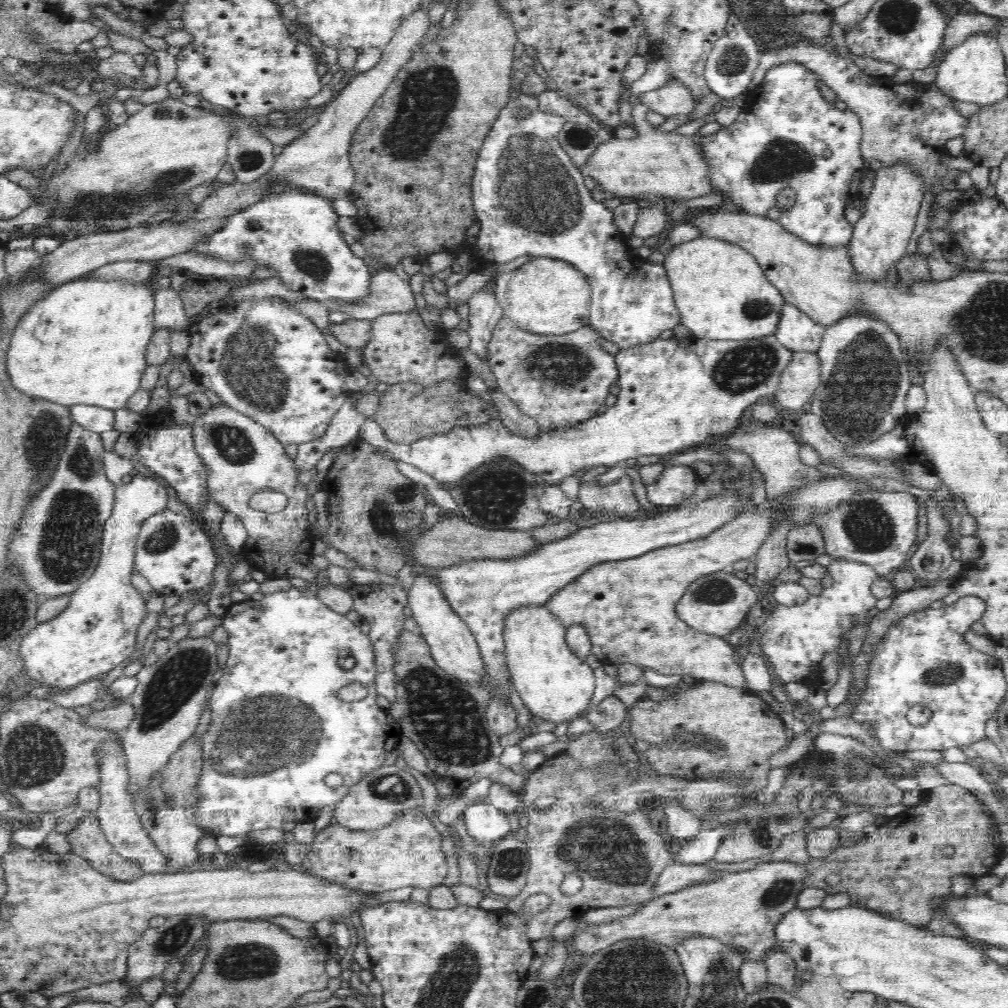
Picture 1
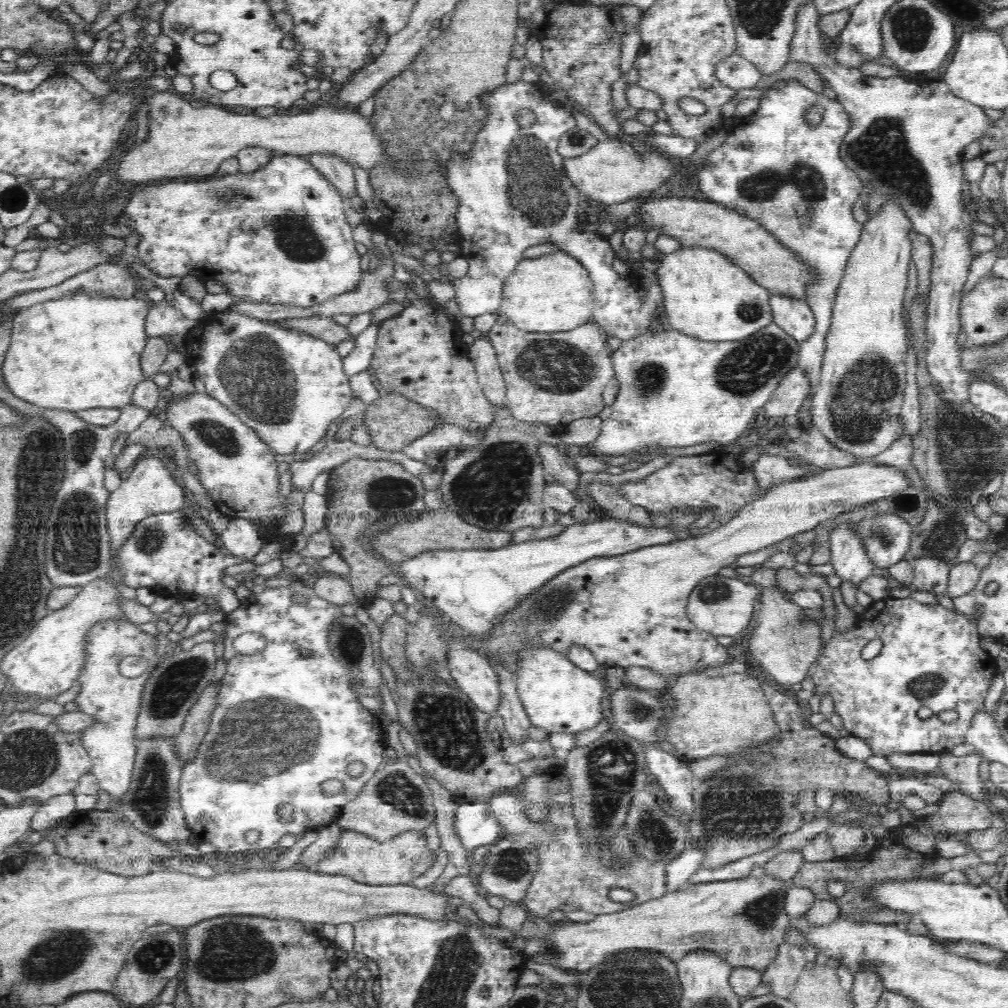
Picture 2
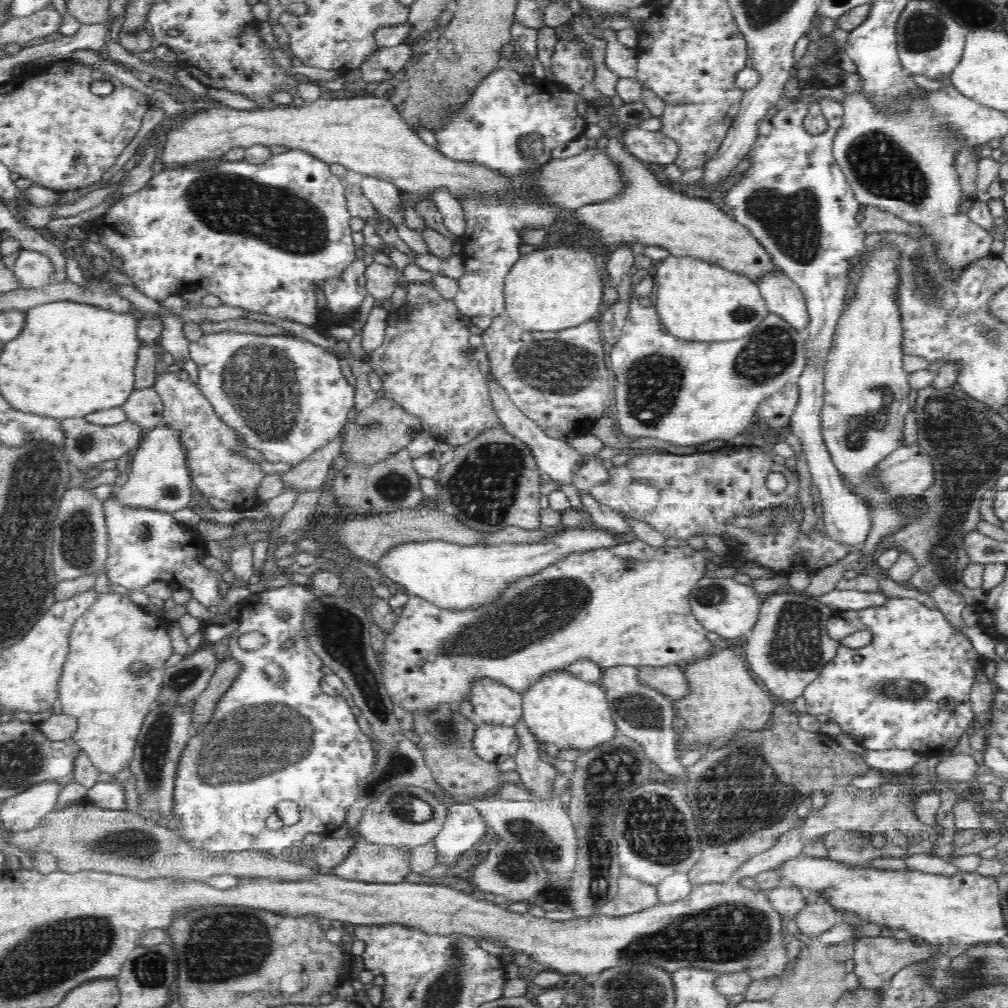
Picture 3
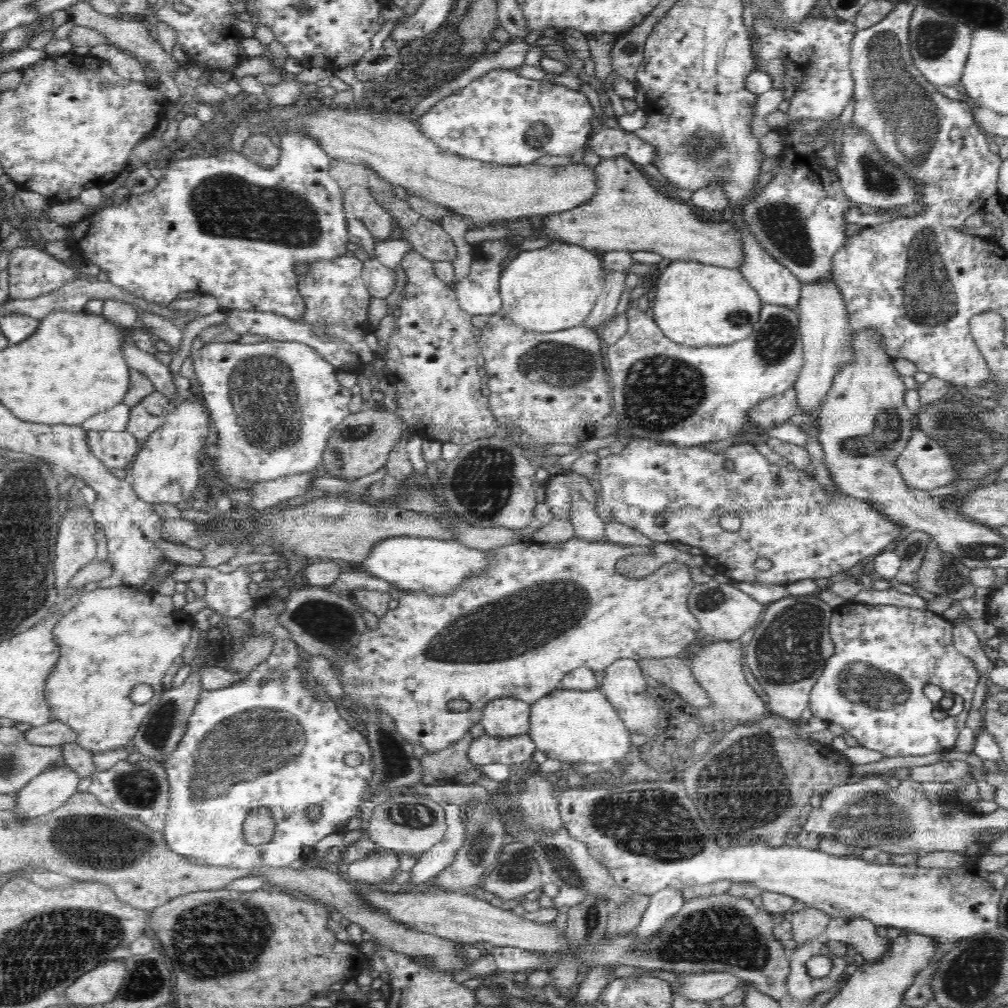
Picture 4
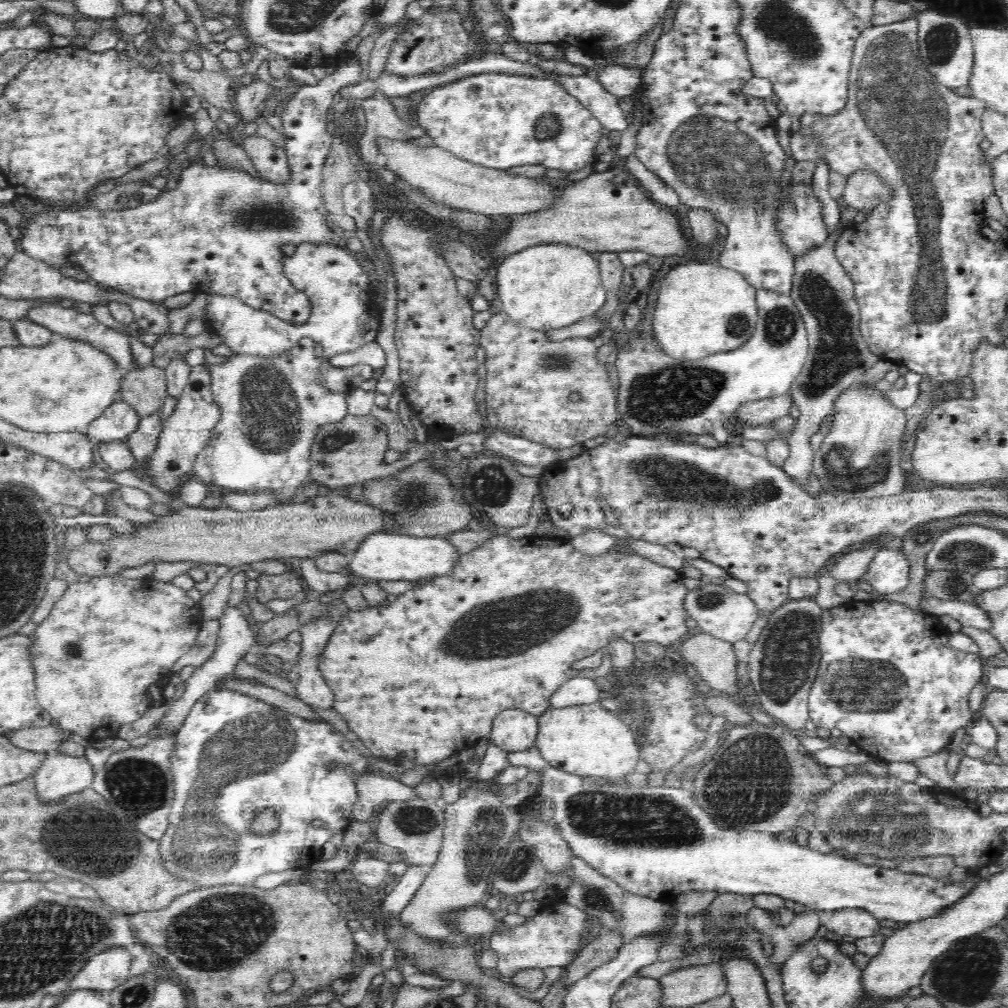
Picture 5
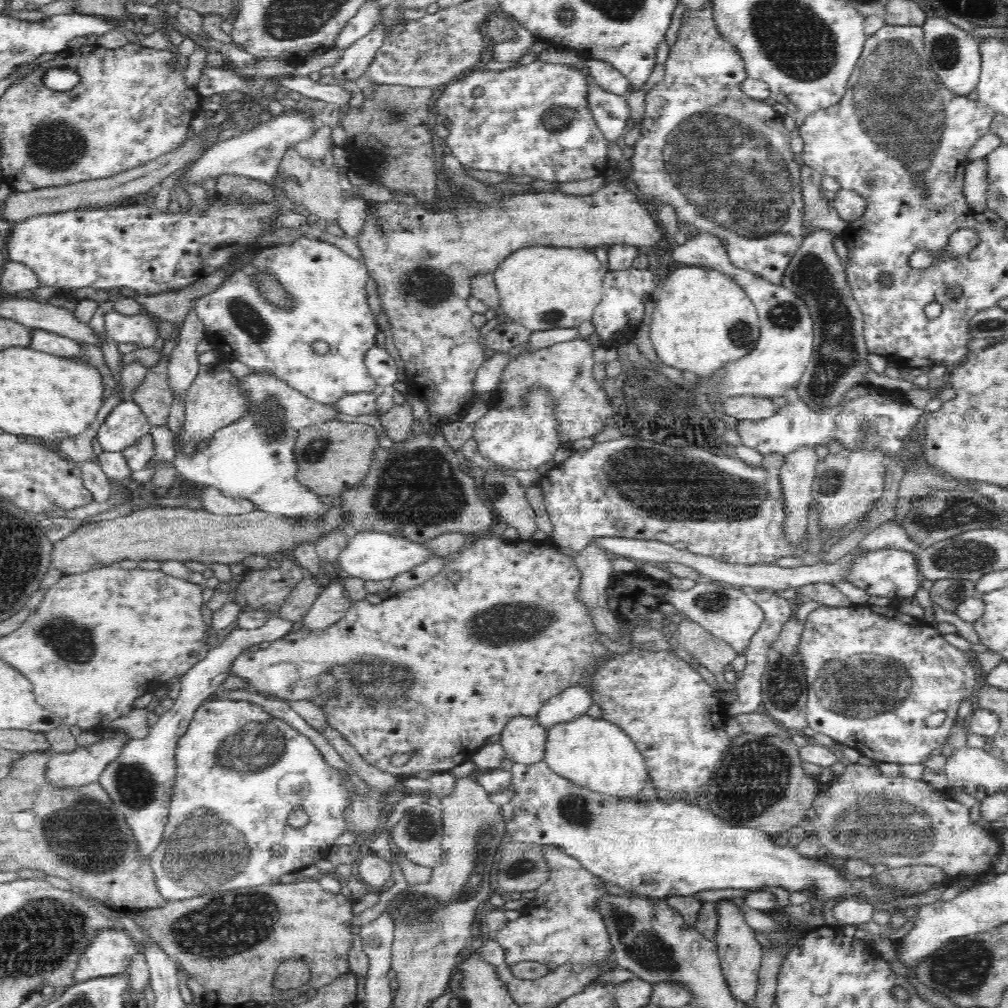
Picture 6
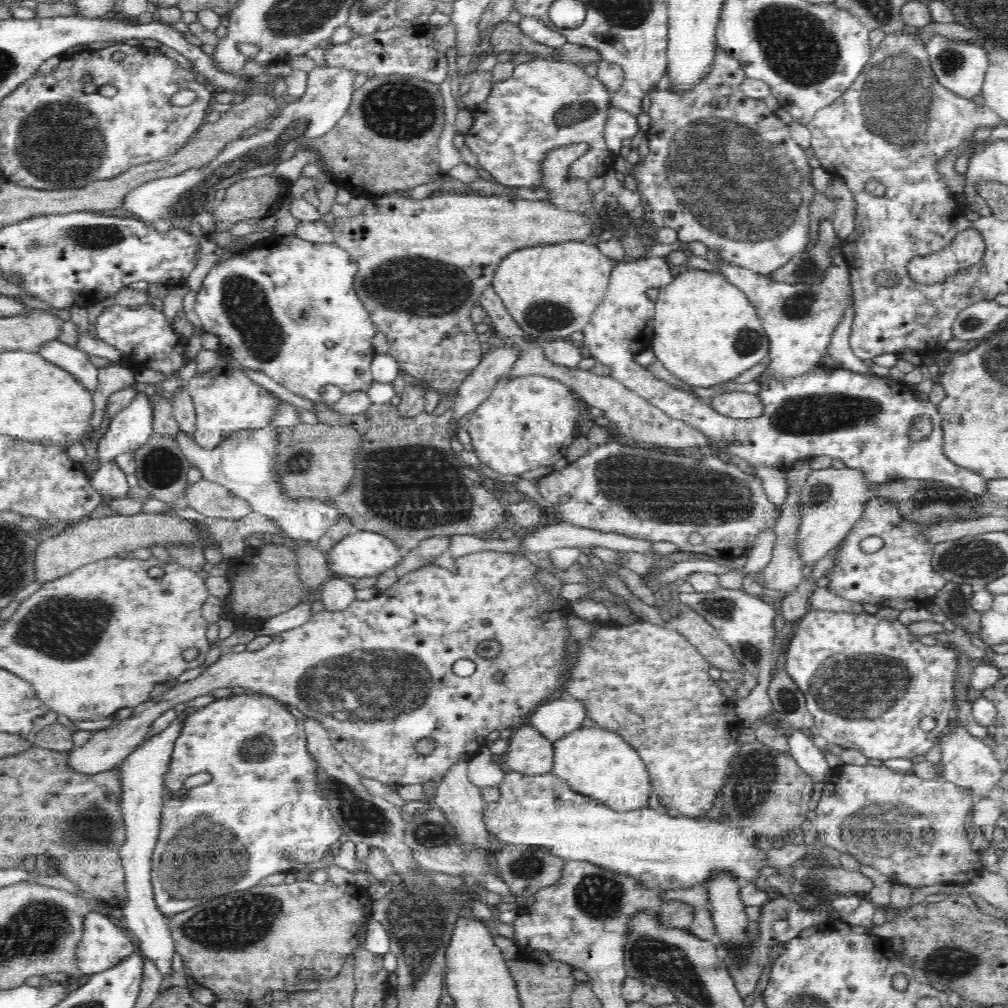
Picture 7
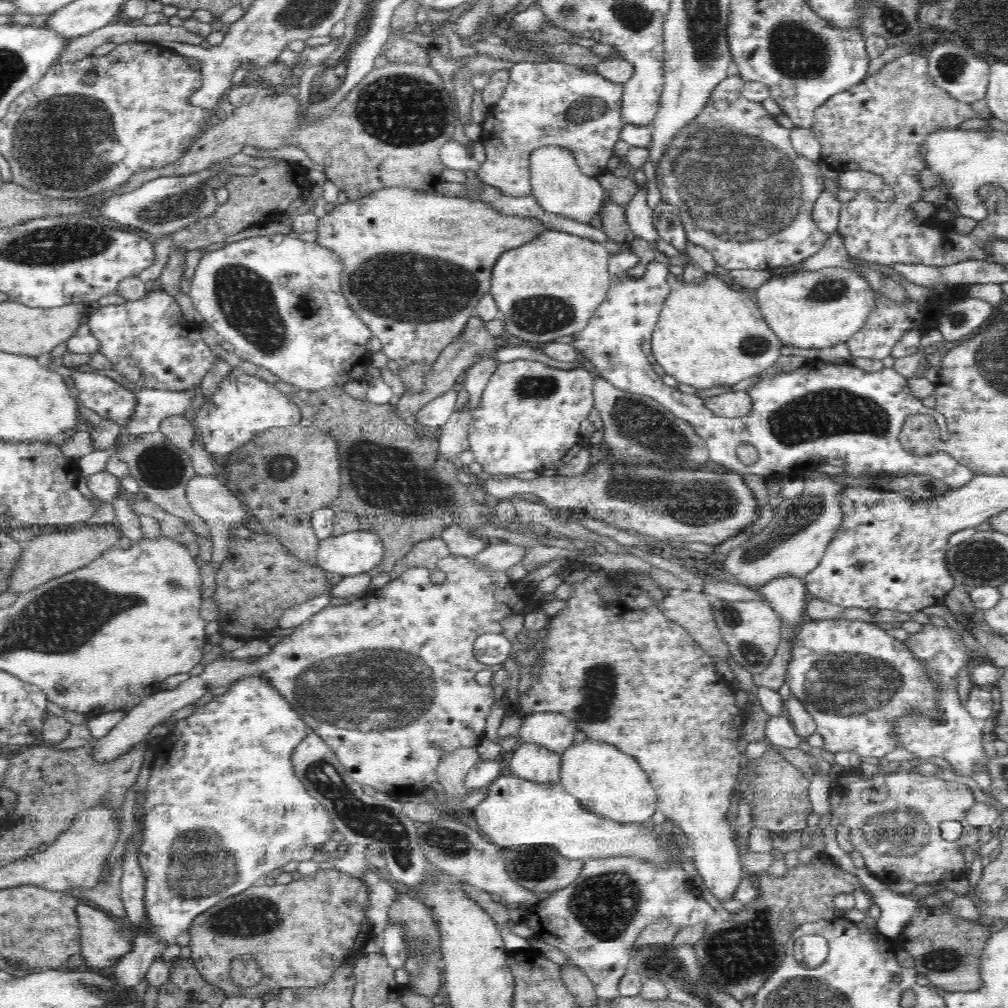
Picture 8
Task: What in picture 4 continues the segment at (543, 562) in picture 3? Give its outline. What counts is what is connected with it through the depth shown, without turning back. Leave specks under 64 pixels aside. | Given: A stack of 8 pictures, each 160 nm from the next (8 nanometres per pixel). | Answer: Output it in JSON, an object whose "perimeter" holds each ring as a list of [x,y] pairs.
{"perimeter":[[[397,536],[376,543],[361,562],[366,572],[388,581],[402,592],[424,591],[429,595],[447,595],[472,573],[481,573],[489,565],[486,550],[464,546],[456,540]]]}

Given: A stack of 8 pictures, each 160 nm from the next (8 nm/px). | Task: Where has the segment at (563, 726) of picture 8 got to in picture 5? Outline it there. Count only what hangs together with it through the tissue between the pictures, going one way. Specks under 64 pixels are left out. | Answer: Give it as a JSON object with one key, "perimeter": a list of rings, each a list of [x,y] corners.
{"perimeter":[[[577,676],[567,680],[550,698],[549,708],[566,708],[599,701],[603,693],[594,679]]]}

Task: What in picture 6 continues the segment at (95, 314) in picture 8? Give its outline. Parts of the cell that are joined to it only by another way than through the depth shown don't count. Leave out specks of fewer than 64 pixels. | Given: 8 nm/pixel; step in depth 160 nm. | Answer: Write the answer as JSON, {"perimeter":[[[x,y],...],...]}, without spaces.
{"perimeter":[[[116,310],[108,312],[104,326],[110,339],[120,344],[136,344],[138,349],[152,348],[158,338],[158,320],[145,312],[132,316]]]}

